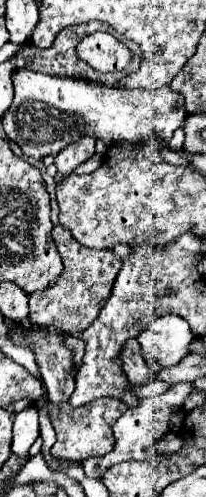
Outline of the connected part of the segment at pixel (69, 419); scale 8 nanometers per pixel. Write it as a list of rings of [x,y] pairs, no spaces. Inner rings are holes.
[[[106,398],[106,400],[96,400],[92,404],[72,408],[68,402],[62,402],[60,406],[50,404],[48,414],[50,422],[56,432],[56,444],[52,446],[52,456],[54,458],[74,458],[74,460],[86,460],[90,456],[104,456],[114,448],[114,436],[112,436],[112,426],[120,418],[120,414],[126,412],[126,404]]]

